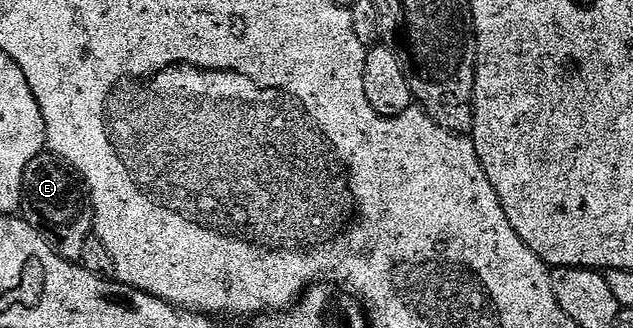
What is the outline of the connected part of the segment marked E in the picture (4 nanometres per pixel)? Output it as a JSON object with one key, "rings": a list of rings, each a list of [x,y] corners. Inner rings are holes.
{"rings":[[[52,153],[36,155],[27,165],[23,173],[19,215],[37,230],[47,245],[51,245],[55,254],[70,261],[80,260],[83,245],[95,231],[89,188],[67,160]]]}

